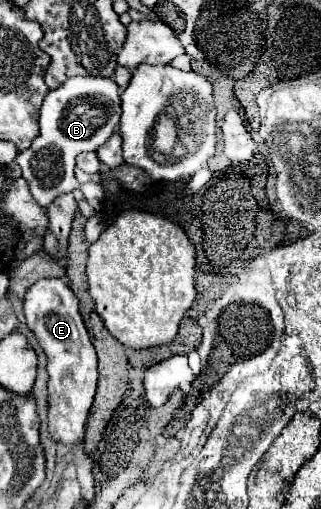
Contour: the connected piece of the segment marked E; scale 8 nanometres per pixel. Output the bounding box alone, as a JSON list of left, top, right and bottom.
[23,277,97,445]

